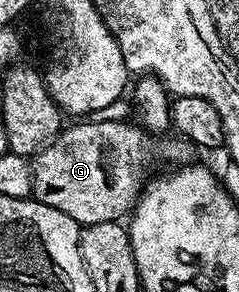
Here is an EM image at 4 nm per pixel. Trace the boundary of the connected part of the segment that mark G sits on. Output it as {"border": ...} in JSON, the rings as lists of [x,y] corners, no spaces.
{"border":[[[106,117],[78,121],[75,122],[78,123],[75,127],[67,126],[43,151],[33,156],[30,169],[34,186],[33,198],[44,205],[52,205],[52,209],[60,209],[60,213],[68,213],[68,217],[72,217],[72,221],[76,221],[83,228],[97,223],[125,220],[133,212],[134,204],[137,203],[144,186],[142,170],[146,167],[146,154],[150,151],[150,143],[146,140],[147,132],[133,122],[121,123],[118,119],[102,118]]]}

